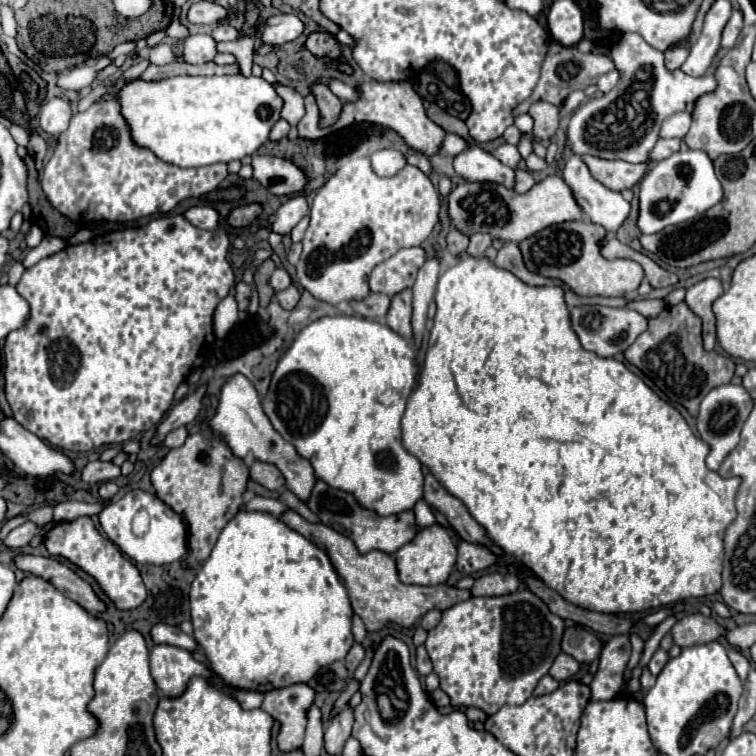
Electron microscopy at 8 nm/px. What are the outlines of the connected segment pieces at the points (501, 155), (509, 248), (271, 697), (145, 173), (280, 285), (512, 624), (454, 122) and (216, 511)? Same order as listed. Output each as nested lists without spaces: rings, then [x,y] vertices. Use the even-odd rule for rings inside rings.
[[[508,143],[500,145],[496,151],[492,151],[492,155],[496,155],[496,159],[500,159],[504,165],[508,165],[508,167],[512,167],[512,169],[516,169],[518,163],[522,161],[518,149],[516,149],[514,145],[508,145]]]
[[[506,243],[500,251],[498,251],[498,257],[494,261],[498,267],[504,267],[508,271],[512,271],[516,277],[520,277],[524,283],[528,285],[552,285],[554,281],[550,279],[544,279],[540,275],[534,275],[526,269],[524,261],[522,261],[522,253],[520,253],[520,247],[518,243]]]
[[[304,683],[274,689],[264,695],[262,709],[282,723],[278,735],[278,747],[282,753],[296,751],[302,747],[306,729],[306,709],[312,703],[314,703],[314,691]]]
[[[116,99],[94,103],[88,111],[76,113],[70,119],[68,129],[60,135],[58,147],[54,149],[50,161],[44,167],[44,175],[40,179],[44,195],[58,209],[64,217],[74,221],[76,225],[86,225],[94,221],[110,221],[110,223],[128,223],[142,217],[150,217],[156,213],[170,213],[182,199],[200,197],[214,191],[228,175],[224,163],[196,167],[196,169],[182,169],[172,163],[158,159],[150,149],[138,147],[132,141],[130,127],[120,113],[120,103]]]
[[[276,269],[270,277],[270,285],[274,287],[274,291],[282,291],[284,287],[288,287],[292,281],[290,281],[290,275],[286,269]]]
[[[520,589],[502,597],[470,597],[442,613],[442,621],[428,631],[426,651],[432,659],[434,673],[440,677],[440,689],[450,697],[452,707],[478,707],[494,715],[504,705],[522,705],[534,691],[536,683],[548,673],[560,655],[564,619],[554,615],[546,603],[530,589]]]
[[[432,103],[432,105],[428,107],[428,117],[430,117],[436,125],[440,125],[446,133],[456,133],[456,135],[460,135],[462,139],[466,139],[468,143],[472,143],[472,141],[474,141],[474,139],[470,137],[470,133],[468,133],[466,123],[464,123],[460,117],[450,115],[448,111],[444,111],[440,105]]]
[[[194,433],[182,447],[170,449],[150,473],[158,499],[182,515],[188,525],[188,553],[182,559],[184,569],[200,567],[208,559],[220,531],[240,511],[248,483],[246,463],[236,459],[228,447],[212,447],[212,443],[218,443],[212,435]]]

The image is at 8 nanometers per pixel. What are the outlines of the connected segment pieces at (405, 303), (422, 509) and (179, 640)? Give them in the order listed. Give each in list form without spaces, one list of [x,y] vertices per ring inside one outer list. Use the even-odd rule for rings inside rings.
[[[404,289],[400,293],[396,293],[390,301],[390,309],[386,315],[386,323],[404,339],[412,337],[412,325],[410,325],[410,317],[412,317],[412,291]]]
[[[422,499],[414,505],[414,513],[416,513],[416,523],[418,523],[418,527],[430,527],[430,525],[438,523],[436,513],[432,511],[432,507],[430,507],[426,501],[422,501]]]
[[[154,625],[154,629],[152,629],[152,639],[154,639],[154,643],[168,643],[168,645],[180,647],[180,649],[190,651],[190,653],[198,651],[198,643],[196,643],[190,635],[182,633],[178,627]]]

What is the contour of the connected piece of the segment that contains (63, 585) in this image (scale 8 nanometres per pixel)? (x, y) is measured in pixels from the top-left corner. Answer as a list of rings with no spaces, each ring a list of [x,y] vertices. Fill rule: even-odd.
[[[16,555],[14,567],[20,571],[26,571],[30,575],[42,577],[48,583],[52,583],[60,593],[64,593],[68,599],[76,601],[80,607],[84,607],[90,613],[104,611],[106,605],[96,597],[92,587],[80,579],[74,571],[60,565],[52,557],[36,557],[36,555]]]

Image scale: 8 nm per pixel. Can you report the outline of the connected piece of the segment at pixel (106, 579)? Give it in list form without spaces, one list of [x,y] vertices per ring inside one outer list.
[[[78,517],[74,521],[56,523],[50,531],[46,531],[44,545],[50,555],[66,557],[70,563],[74,563],[76,567],[86,571],[90,577],[94,577],[96,583],[100,585],[100,589],[106,593],[106,597],[116,605],[116,609],[130,611],[130,609],[140,607],[146,601],[148,591],[144,587],[144,581],[142,581],[136,565],[130,563],[122,555],[122,551],[96,529],[96,525],[90,517]]]

